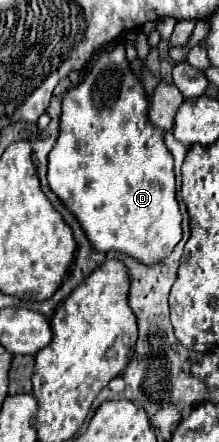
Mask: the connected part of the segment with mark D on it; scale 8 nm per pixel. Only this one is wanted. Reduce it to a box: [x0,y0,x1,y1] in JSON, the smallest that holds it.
[48,44,182,264]

